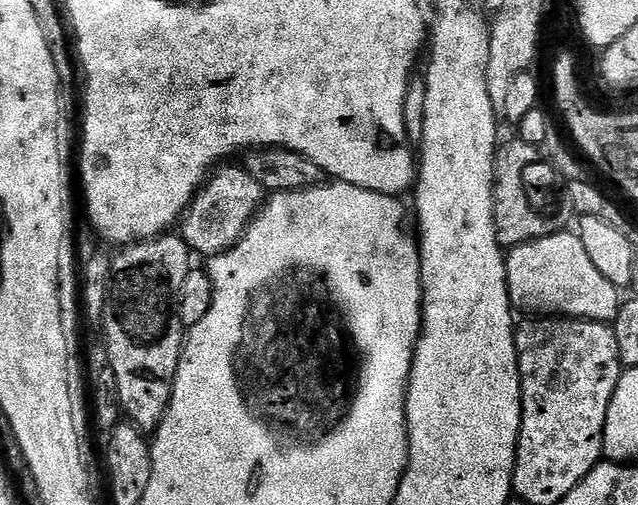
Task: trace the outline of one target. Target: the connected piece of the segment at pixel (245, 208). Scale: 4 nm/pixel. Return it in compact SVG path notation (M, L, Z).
M221 164L212 171L211 177L198 190L193 203L182 215L179 232L194 255L212 256L230 250L244 236L267 197L259 180L255 180L244 165L229 165L233 164Z

